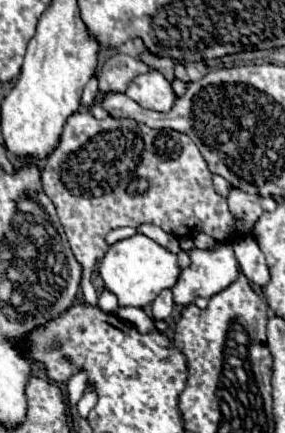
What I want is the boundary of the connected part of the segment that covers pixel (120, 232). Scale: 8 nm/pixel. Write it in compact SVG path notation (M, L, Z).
M114 228L114 230L110 230L110 234L106 236L106 244L112 246L114 242L124 240L124 238L130 238L130 236L134 236L134 234L136 234L134 228Z

